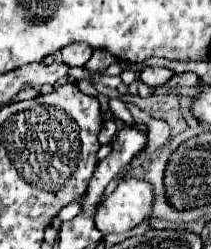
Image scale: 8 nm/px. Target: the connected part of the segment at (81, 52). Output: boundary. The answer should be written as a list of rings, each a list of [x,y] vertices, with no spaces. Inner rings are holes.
[[[69,44],[67,48],[61,50],[61,58],[69,68],[83,66],[91,58],[91,54],[93,50],[87,44]]]

